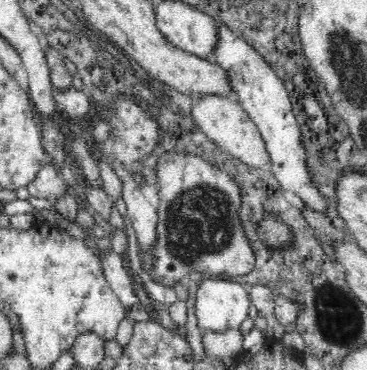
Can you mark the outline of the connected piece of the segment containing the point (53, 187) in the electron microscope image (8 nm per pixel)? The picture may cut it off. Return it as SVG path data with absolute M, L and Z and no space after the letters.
M53 161L44 164L34 177L32 183L29 184L28 191L32 197L47 200L55 204L66 192L67 186L64 179L60 176L60 169Z

